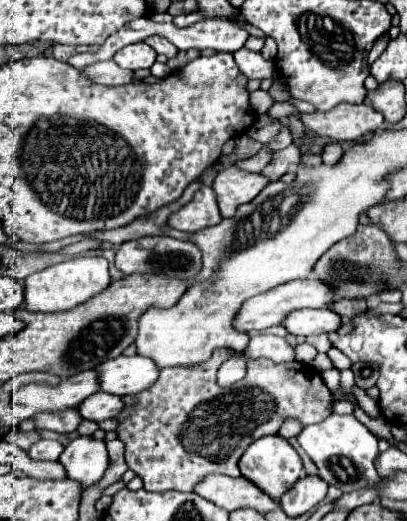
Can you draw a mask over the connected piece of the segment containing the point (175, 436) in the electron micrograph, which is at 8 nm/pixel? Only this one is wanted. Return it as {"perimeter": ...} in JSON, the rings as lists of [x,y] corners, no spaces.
{"perimeter":[[[219,348],[203,366],[193,366],[191,370],[183,368],[167,368],[159,372],[159,378],[139,394],[123,396],[125,408],[121,410],[117,420],[117,438],[125,444],[125,460],[127,466],[143,480],[143,488],[149,492],[165,492],[179,490],[191,492],[191,486],[203,478],[203,474],[219,472],[227,476],[239,476],[237,460],[245,452],[245,448],[261,436],[277,434],[283,420],[293,416],[307,424],[315,424],[331,414],[333,394],[321,380],[321,374],[303,362],[287,362],[277,364],[269,358],[249,360],[247,374],[243,380],[235,382],[231,388],[221,388],[217,384],[217,368],[233,354],[229,348]]]}

